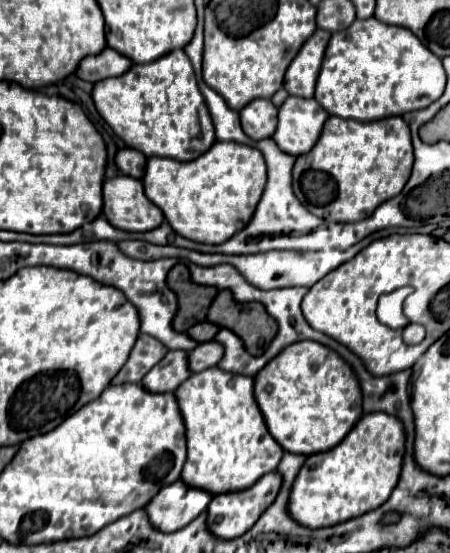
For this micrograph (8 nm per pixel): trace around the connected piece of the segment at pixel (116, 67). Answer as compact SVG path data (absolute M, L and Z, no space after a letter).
M103 48L103 52L85 56L77 66L77 76L87 82L99 82L109 76L121 76L131 66L131 60L127 56L121 56L113 48Z

